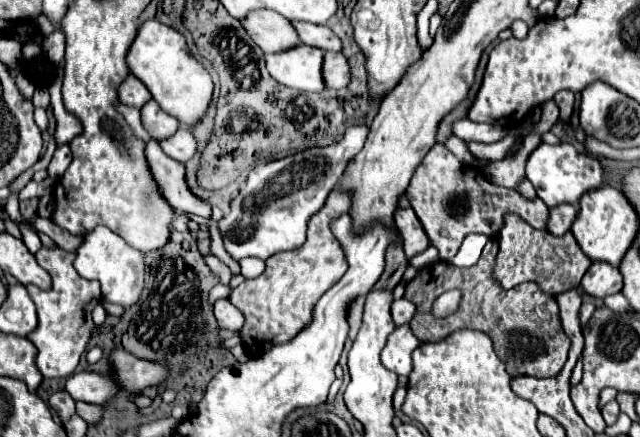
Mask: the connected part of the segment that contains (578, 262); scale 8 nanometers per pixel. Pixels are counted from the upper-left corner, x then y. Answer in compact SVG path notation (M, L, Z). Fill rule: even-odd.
M511 213L505 215L505 227L501 227L497 241L499 241L499 255L495 259L493 277L503 289L517 287L519 283L525 283L525 281L535 281L545 293L557 295L557 293L579 287L581 277L591 265L591 259L581 251L571 231L565 233L563 237L555 237L547 231L529 227L529 223L521 221L521 217L511 215ZM501 269L509 271L509 275L517 283L501 283Z

